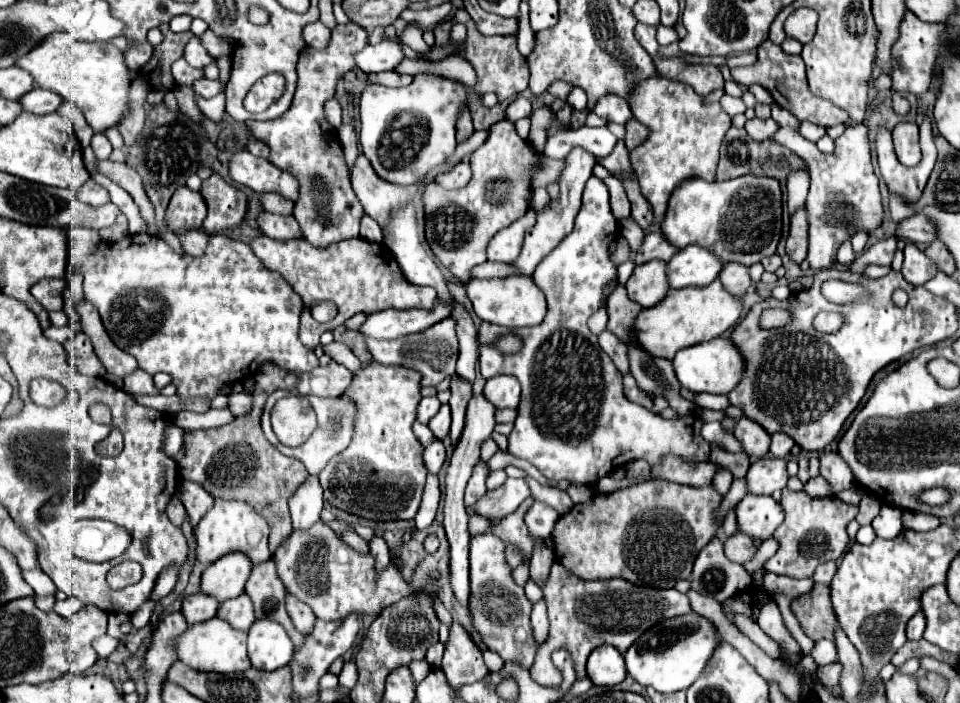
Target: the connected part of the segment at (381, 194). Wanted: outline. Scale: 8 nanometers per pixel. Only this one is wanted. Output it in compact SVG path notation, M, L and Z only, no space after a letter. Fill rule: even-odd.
M364 154L356 158L350 170L350 180L352 180L352 190L362 202L364 210L368 212L370 218L380 222L382 228L388 222L390 210L413 199L418 190L416 186L394 186L390 182L382 182Z

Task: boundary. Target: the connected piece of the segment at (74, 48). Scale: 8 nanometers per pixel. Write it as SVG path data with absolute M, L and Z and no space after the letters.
M58 32L50 34L40 46L36 46L16 64L34 76L36 86L60 94L66 102L78 104L94 132L104 132L108 128L118 126L128 112L130 70L126 66L124 54L114 44L98 42L68 44L66 34Z

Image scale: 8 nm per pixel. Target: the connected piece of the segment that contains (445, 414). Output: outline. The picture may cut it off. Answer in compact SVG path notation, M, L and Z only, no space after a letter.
M442 404L440 406L440 412L428 422L428 426L430 426L430 430L434 432L434 436L438 440L446 438L448 436L448 430L450 430L450 406L448 404Z

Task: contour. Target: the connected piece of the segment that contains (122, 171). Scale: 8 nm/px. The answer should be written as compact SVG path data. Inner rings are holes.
M110 160L98 162L98 172L108 176L112 182L120 184L134 198L134 202L140 208L142 218L146 220L148 234L160 236L162 232L160 232L160 228L156 226L156 220L154 220L154 206L150 206L150 200L146 198L146 190L142 186L142 178L138 178L138 172L134 168L130 168L128 164L118 164L118 162L110 162Z

